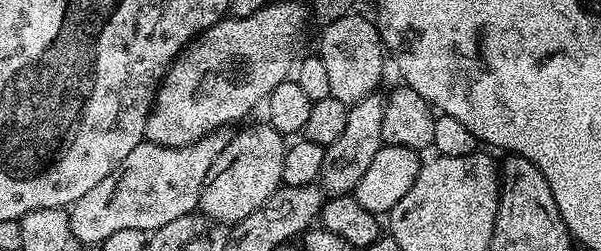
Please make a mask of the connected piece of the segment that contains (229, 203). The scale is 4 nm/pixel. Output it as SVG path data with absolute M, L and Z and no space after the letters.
M261 122L255 128L246 128L243 132L235 131L228 146L220 150L204 186L200 190L198 208L207 221L225 226L233 226L248 218L252 210L260 210L266 199L273 192L283 187L282 171L287 141L268 122Z

